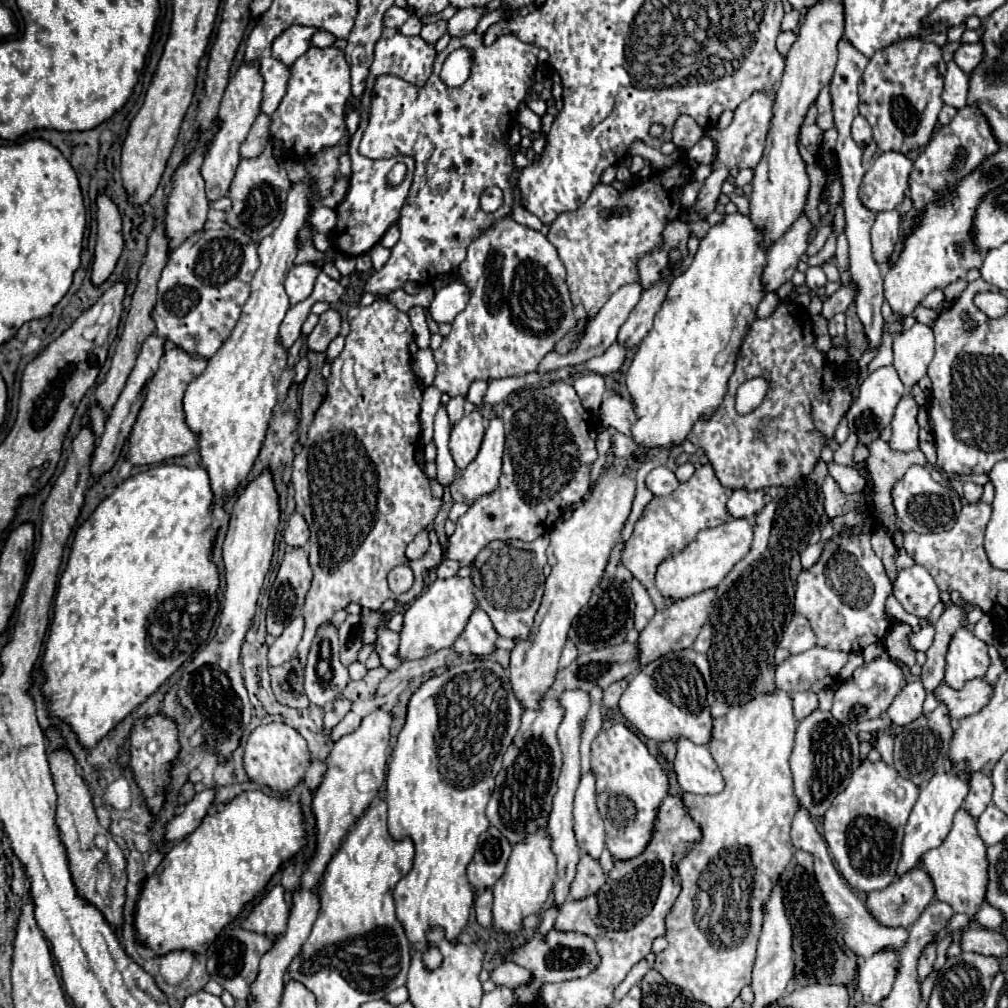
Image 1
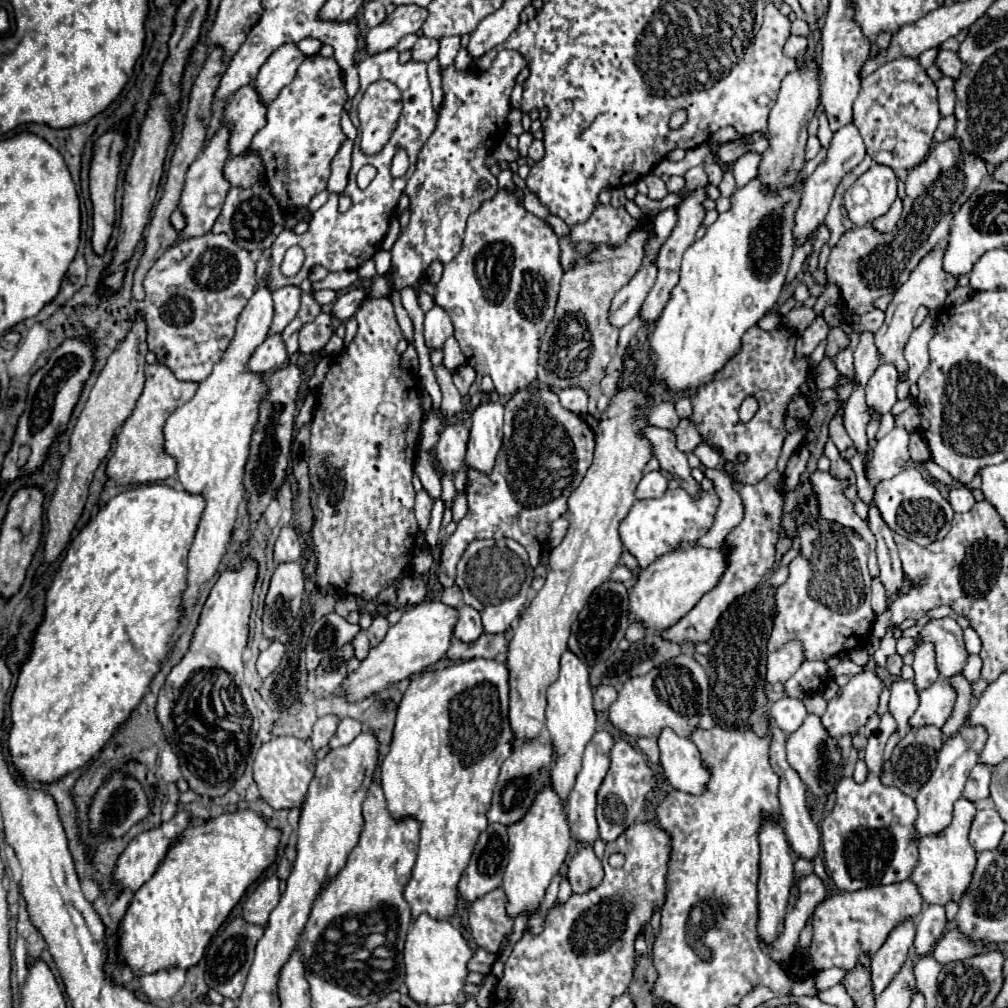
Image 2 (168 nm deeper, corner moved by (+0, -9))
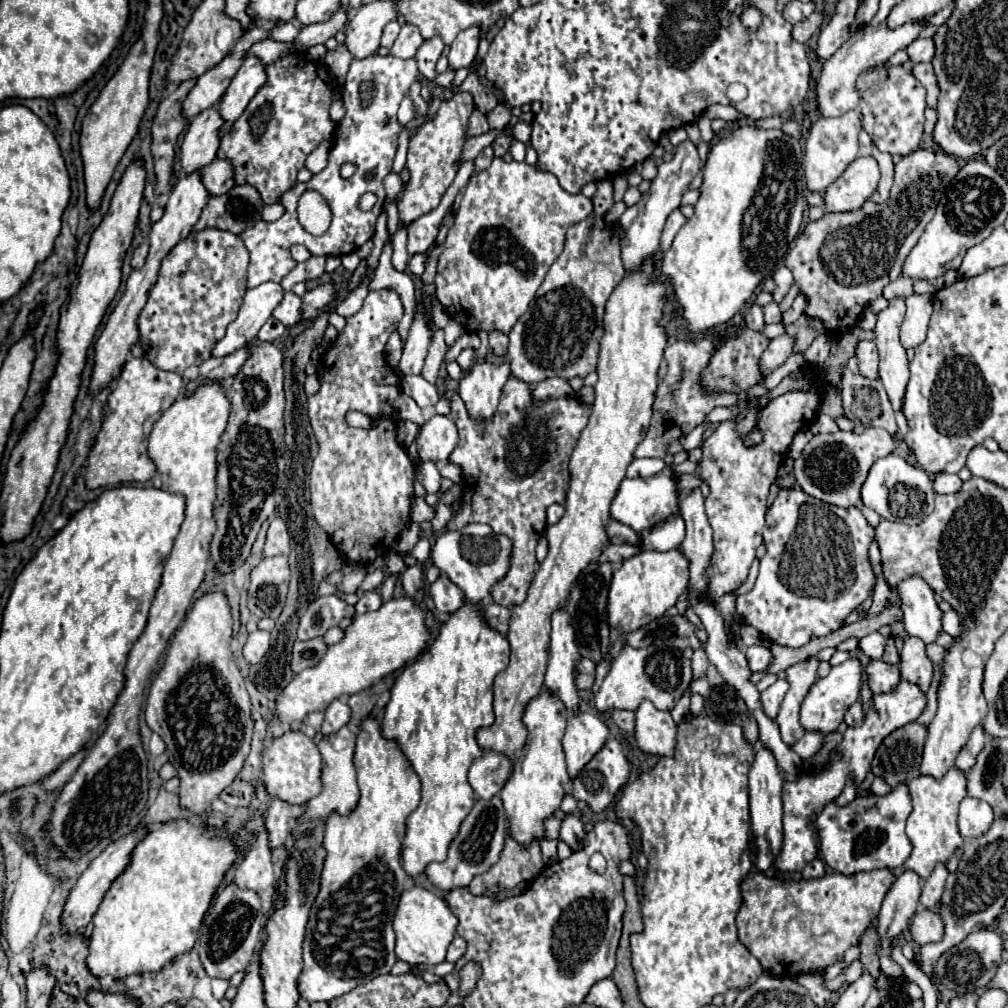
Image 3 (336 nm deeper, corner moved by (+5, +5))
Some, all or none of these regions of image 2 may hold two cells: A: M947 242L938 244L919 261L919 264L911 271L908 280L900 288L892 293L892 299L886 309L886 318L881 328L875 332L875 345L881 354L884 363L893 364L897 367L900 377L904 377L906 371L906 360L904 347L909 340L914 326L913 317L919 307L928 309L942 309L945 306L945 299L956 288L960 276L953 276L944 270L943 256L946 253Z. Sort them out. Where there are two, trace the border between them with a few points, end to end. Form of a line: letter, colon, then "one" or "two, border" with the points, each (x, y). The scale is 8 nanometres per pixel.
A: one

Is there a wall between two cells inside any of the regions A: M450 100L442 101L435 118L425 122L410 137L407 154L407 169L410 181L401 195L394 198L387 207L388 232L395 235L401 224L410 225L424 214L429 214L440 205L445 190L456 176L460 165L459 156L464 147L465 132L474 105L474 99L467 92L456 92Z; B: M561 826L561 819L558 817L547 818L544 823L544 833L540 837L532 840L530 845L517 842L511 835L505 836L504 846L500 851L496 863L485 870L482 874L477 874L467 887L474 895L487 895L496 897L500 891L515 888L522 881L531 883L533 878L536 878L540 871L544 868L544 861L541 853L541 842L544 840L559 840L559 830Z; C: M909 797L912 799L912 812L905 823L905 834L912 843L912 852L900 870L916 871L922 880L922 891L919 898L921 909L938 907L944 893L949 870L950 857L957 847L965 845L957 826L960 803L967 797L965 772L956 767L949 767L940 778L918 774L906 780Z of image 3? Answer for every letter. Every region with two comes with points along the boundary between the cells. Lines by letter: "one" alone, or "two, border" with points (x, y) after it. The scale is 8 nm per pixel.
A: two, border (399, 196), (396, 204), (401, 223)
B: one
C: two, border (946, 863), (941, 861), (922, 880)

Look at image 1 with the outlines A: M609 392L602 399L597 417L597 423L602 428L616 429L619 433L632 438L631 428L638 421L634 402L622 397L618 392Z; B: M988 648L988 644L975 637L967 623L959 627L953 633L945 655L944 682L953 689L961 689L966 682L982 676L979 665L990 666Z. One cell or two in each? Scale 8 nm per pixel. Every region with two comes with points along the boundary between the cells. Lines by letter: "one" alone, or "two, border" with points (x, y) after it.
A: one
B: one

